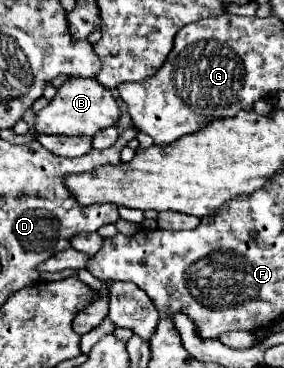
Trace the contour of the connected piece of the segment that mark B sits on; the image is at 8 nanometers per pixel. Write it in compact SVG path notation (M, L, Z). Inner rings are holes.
M68 79L56 93L56 97L36 113L36 131L46 135L88 135L94 137L104 127L116 125L120 119L120 107L110 89L96 79Z

